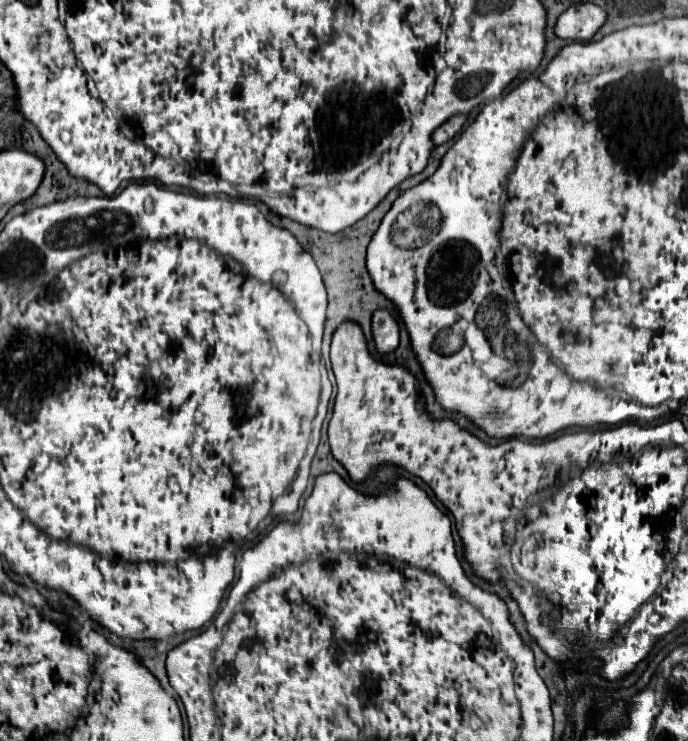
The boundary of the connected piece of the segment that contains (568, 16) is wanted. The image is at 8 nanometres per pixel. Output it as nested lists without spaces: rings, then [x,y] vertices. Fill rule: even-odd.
[[[579,4],[563,12],[555,24],[555,34],[565,40],[591,40],[607,22],[607,12],[597,4]]]

